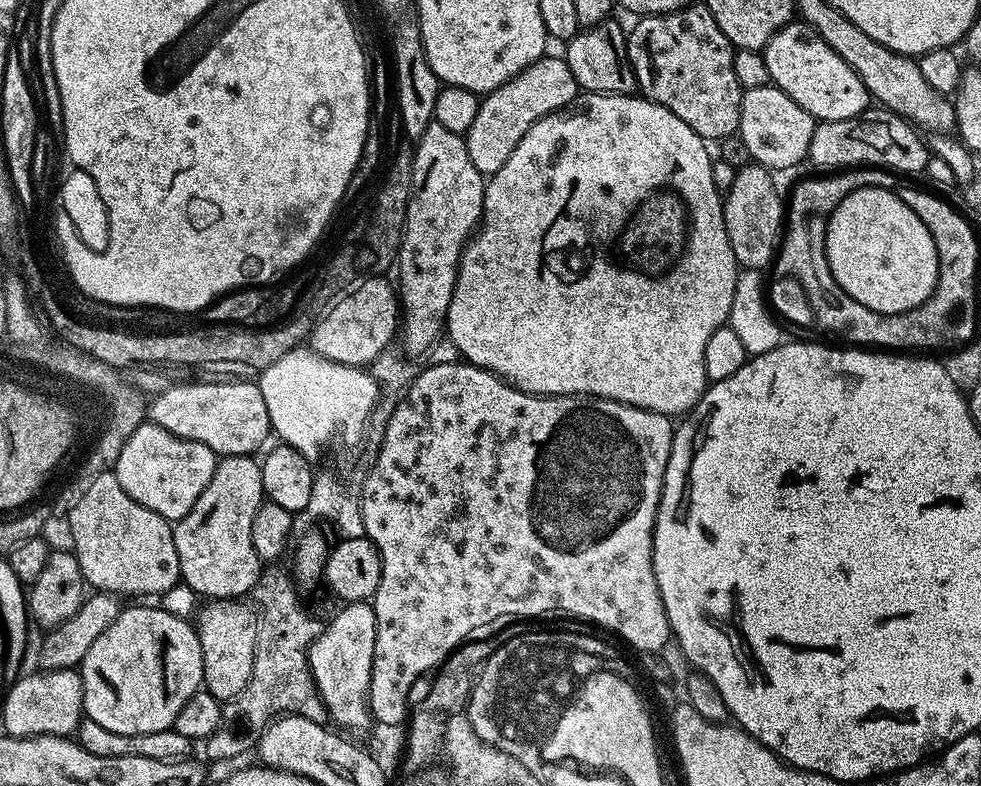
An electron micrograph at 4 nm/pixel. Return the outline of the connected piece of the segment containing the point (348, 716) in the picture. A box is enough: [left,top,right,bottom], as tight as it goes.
[308,602,376,729]

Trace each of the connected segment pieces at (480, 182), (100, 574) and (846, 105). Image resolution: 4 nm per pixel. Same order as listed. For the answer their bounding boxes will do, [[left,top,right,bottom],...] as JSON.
[[398,122,486,353],[66,470,181,598],[762,22,870,122]]

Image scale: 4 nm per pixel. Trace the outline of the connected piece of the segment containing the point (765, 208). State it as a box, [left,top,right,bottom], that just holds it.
[723,162,786,270]

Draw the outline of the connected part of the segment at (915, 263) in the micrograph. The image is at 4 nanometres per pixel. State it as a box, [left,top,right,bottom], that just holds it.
[826,188,940,316]

